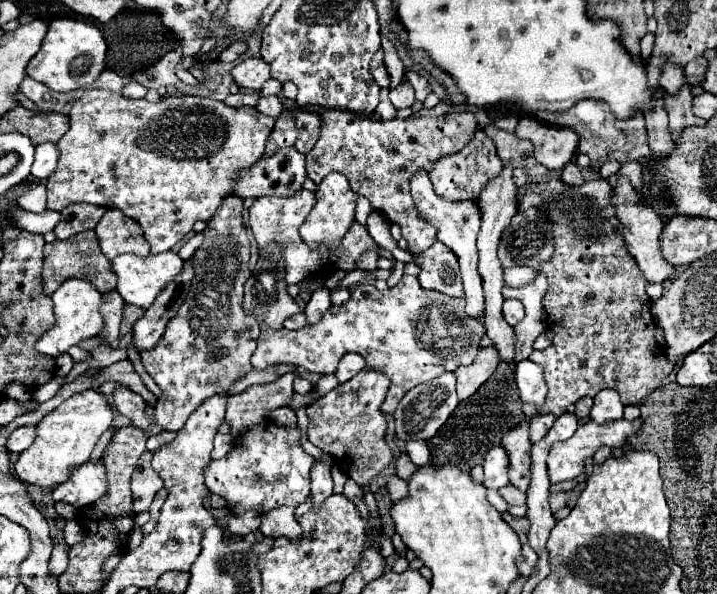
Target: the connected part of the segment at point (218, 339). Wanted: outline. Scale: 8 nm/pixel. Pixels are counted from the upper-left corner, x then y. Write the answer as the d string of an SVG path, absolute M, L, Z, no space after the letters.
M229 195L217 215L209 219L209 229L205 229L203 245L195 253L195 279L191 291L177 311L177 315L167 323L167 329L159 343L151 351L141 351L141 361L145 371L155 379L161 389L161 397L155 407L155 423L165 431L179 431L187 417L211 395L227 393L231 383L253 369L251 355L259 339L259 321L255 315L243 309L243 285L251 277L249 273L249 239L243 223L243 199Z

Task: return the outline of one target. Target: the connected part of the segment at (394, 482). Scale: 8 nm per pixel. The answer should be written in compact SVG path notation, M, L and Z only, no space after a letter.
M389 477L387 489L389 489L389 495L391 495L393 503L397 503L397 501L407 497L407 483L403 479L399 479L399 477Z

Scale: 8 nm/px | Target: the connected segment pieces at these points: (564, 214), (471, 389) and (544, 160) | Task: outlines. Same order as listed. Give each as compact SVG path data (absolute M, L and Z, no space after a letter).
M561 179L535 183L527 189L527 195L519 205L519 209L529 207L547 209L549 219L555 221L555 255L541 267L549 281L549 291L545 295L547 329L551 329L555 337L547 349L529 355L531 361L545 369L545 383L549 387L537 413L561 415L571 403L577 403L581 397L595 397L603 389L617 389L623 405L639 405L649 393L661 387L675 365L667 361L661 349L657 349L651 301L645 293L647 281L625 247L621 223L611 207L611 185L605 179L585 181L581 187L565 185Z
M483 347L479 351L477 359L471 365L459 367L455 371L459 399L471 397L495 373L497 365L499 365L499 353L497 353L497 349L495 347Z
M521 117L515 135L519 139L529 139L535 147L537 163L549 169L561 169L577 151L577 133L543 125L533 117Z

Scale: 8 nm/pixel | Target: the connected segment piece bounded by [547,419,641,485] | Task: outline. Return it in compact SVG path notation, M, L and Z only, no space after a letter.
M617 419L613 423L593 423L593 421L587 421L583 425L579 425L579 429L575 431L573 437L565 439L565 441L557 441L551 445L549 449L549 457L547 457L547 473L549 473L549 481L551 485L557 485L561 481L569 481L569 479L575 479L583 467L585 467L585 459L595 455L595 451L603 445L609 445L611 449L615 447L623 447L627 437L635 435L637 433L637 427L641 427L641 419L637 421L625 421L625 419Z

